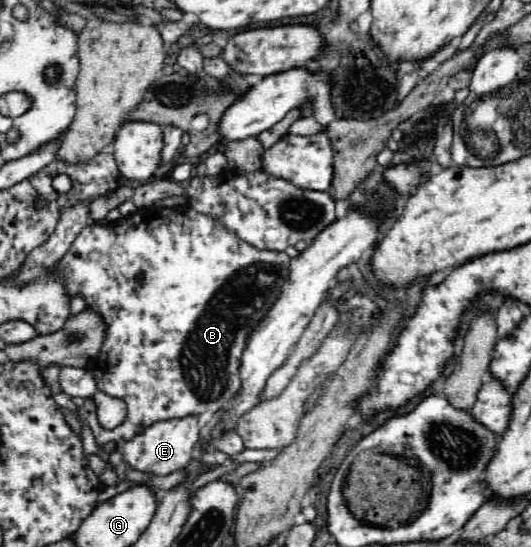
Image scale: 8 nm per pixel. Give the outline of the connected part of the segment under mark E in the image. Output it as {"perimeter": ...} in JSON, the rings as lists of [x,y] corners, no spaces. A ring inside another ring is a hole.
{"perimeter":[[[188,414],[182,417],[161,419],[148,424],[138,435],[120,446],[128,469],[165,476],[174,472],[184,471],[195,456],[199,444],[200,427],[198,414]]]}

